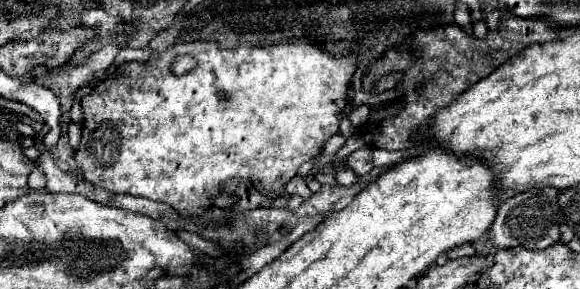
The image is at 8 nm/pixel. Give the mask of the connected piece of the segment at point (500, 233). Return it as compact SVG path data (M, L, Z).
M526 190L524 194L516 194L508 200L504 200L498 208L498 214L492 222L492 242L502 248L532 248L532 250L544 250L546 246L552 246L560 238L558 228L558 190Z

